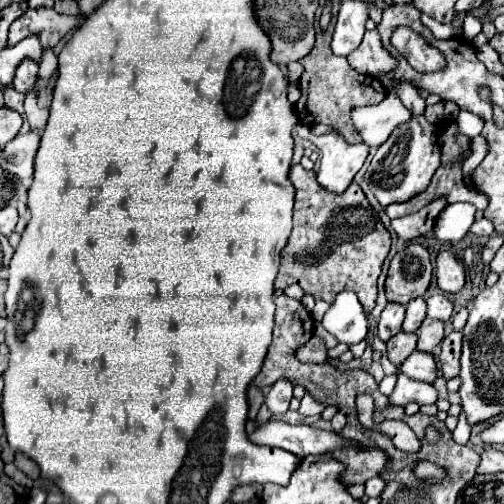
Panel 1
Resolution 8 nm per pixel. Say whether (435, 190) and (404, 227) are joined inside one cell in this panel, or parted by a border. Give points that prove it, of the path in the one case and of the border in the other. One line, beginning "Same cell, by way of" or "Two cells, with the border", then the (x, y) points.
Two cells, with the border (392, 219), (415, 214), (430, 202), (440, 198), (440, 196), (447, 198), (447, 204)

